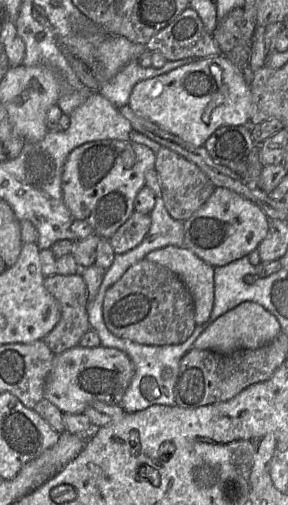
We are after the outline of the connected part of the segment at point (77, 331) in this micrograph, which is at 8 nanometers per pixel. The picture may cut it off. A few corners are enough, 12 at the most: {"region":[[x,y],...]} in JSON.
{"region":[[80,272],[50,275],[44,285],[60,308],[42,339],[56,355],[90,330]]}

